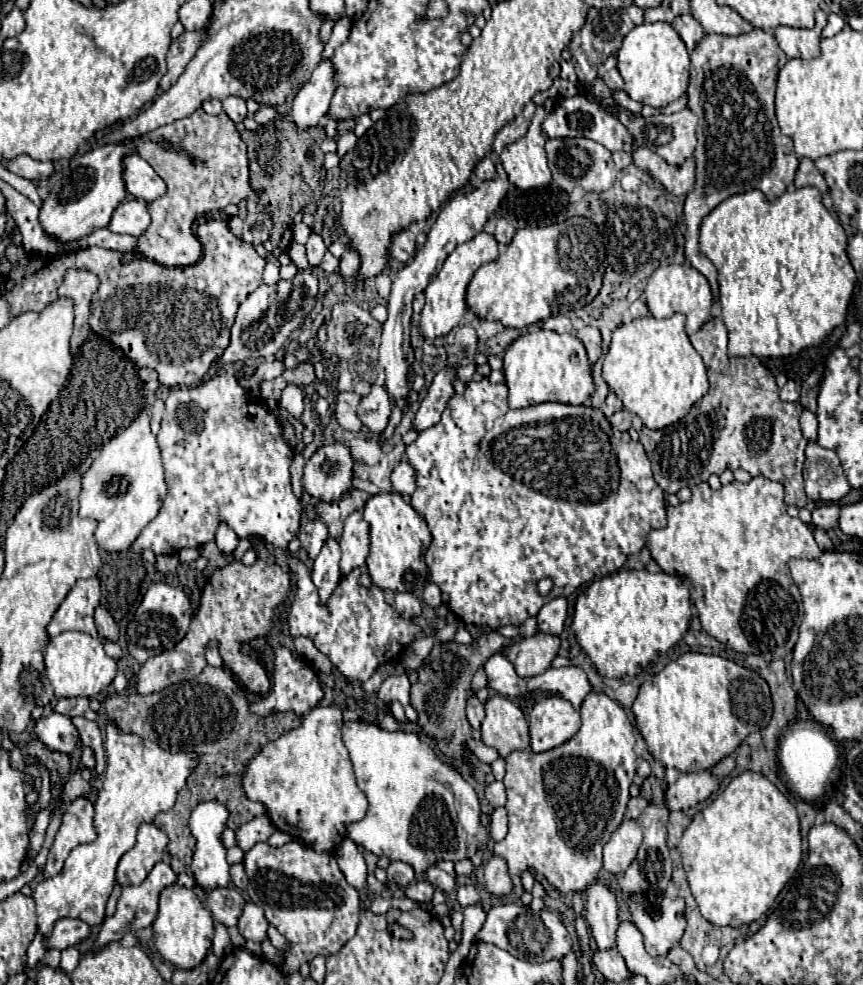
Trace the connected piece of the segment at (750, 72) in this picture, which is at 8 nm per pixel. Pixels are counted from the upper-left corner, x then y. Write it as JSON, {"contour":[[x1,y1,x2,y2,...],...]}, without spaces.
{"contour":[[753,29,751,33,743,33,739,37,727,37,717,33,705,33,703,41,695,45,691,55,691,81,687,89,687,107,699,117,697,127,697,147,695,147,695,163,697,163,697,179,691,193,685,199,685,259,707,277,711,291,719,297,717,285,717,269,715,265,699,251,699,227,703,217,711,213,721,201,735,193,745,193,747,187,759,189,767,199,775,199,787,191,793,183,795,171,799,167,799,159,793,151,791,137,783,135,775,117,775,85,779,70,788,61,785,53,779,49,775,35,771,31]]}

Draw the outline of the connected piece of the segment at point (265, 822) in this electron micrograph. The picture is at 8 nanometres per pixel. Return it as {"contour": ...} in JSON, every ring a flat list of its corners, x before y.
{"contour":[[261,815,261,817,255,817,253,821,241,825,235,831,235,839,237,839,237,845,243,851,247,851,247,849,251,849,251,845,255,845,259,841,267,841,273,831,275,831,275,827,271,825,271,819,267,815]]}

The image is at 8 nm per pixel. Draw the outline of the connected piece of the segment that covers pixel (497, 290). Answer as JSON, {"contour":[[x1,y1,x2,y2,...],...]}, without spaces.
{"contour":[[573,217,565,223,549,225,549,227,525,227,519,229,509,243,507,251,499,255,499,259,477,269,475,277,467,287,467,307,469,311,487,321,501,321,503,327,527,327,549,315,561,315,563,311,573,311,589,305,601,289,605,271,605,247,595,225,585,217]]}

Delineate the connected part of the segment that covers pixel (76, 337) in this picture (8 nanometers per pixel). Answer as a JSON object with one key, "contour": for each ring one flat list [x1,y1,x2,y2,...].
{"contour":[[69,269,65,275,63,285,59,287,59,297,67,297,73,301,75,307,75,331,71,337,71,353,73,357,79,353,79,347,87,341,89,337,89,303,93,293,99,287,99,279,97,275,89,273,89,271,77,271,77,269]]}

